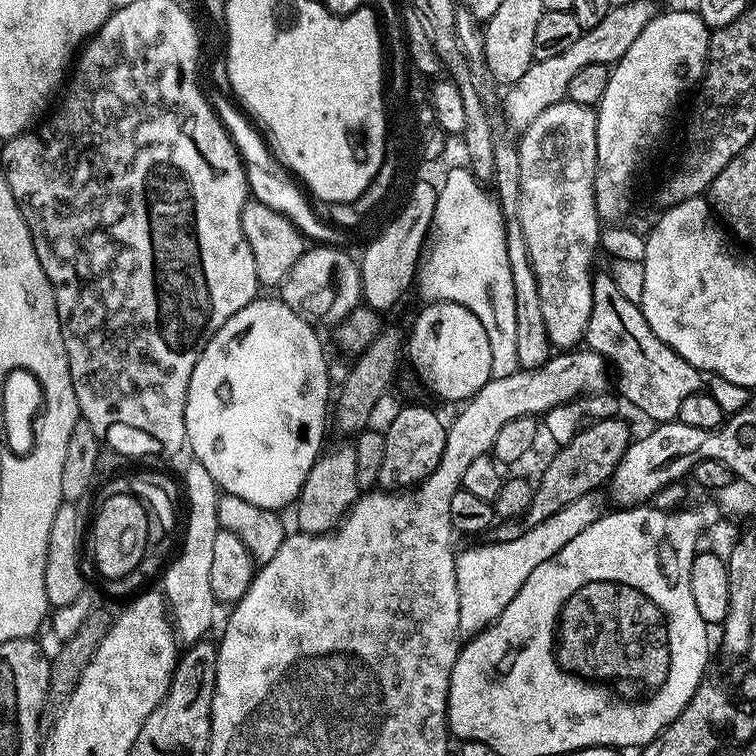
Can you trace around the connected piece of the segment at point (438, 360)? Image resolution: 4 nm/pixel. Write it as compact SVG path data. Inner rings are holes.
M438 302L437 304L424 304L421 312L417 314L416 321L412 324L412 333L409 331L406 336L406 356L412 359L412 368L420 375L420 380L436 396L444 400L457 400L463 402L486 382L491 380L493 375L490 370L490 342L486 339L486 330L482 330L482 322L466 306L458 306L454 302Z

